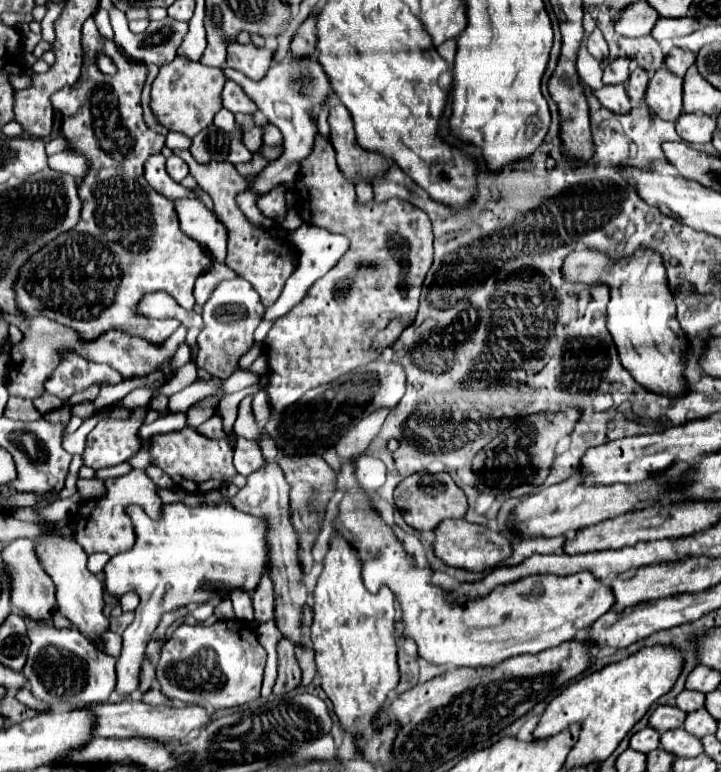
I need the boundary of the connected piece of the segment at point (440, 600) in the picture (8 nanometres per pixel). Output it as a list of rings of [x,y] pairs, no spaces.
[[[345,464],[341,472],[337,474],[337,488],[345,490],[345,498],[339,504],[339,514],[335,518],[335,532],[345,536],[361,554],[365,566],[363,566],[363,582],[369,592],[377,592],[381,586],[389,586],[399,600],[401,606],[401,622],[403,622],[403,636],[413,638],[417,642],[419,658],[427,660],[435,666],[495,666],[497,662],[503,662],[505,658],[513,658],[519,654],[539,654],[547,648],[555,648],[567,640],[573,640],[577,630],[591,626],[601,614],[611,610],[615,598],[609,586],[601,584],[591,572],[577,572],[571,576],[529,576],[513,584],[497,586],[491,594],[471,600],[465,606],[455,606],[445,602],[447,590],[441,590],[431,584],[433,570],[431,568],[419,568],[415,558],[405,552],[401,540],[395,536],[391,526],[385,524],[385,520],[373,510],[369,492],[359,484],[355,470],[351,464]]]

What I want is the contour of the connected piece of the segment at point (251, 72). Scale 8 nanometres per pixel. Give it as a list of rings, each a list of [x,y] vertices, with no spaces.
[[[227,44],[227,66],[243,72],[251,80],[261,80],[271,66],[273,52],[267,48],[259,48],[253,44]]]

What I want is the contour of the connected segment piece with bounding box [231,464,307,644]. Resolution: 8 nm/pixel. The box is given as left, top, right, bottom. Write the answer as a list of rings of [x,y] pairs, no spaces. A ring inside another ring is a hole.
[[[267,464],[265,468],[257,470],[247,478],[247,486],[237,492],[231,504],[253,516],[263,516],[269,522],[269,576],[275,586],[275,624],[285,638],[293,644],[301,644],[301,606],[305,604],[307,588],[303,581],[303,570],[299,564],[299,546],[297,546],[297,532],[291,524],[291,510],[289,510],[289,484],[283,480],[283,472],[277,464]]]

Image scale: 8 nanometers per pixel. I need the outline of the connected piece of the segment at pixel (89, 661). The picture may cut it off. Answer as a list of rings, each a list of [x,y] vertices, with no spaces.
[[[27,620],[27,628],[29,628],[29,654],[27,654],[27,662],[23,666],[23,674],[31,684],[31,692],[35,698],[39,698],[41,702],[45,702],[47,706],[57,706],[61,704],[61,700],[69,702],[69,704],[77,704],[77,702],[107,702],[109,694],[115,690],[115,658],[97,650],[77,628],[55,628],[49,620]]]

